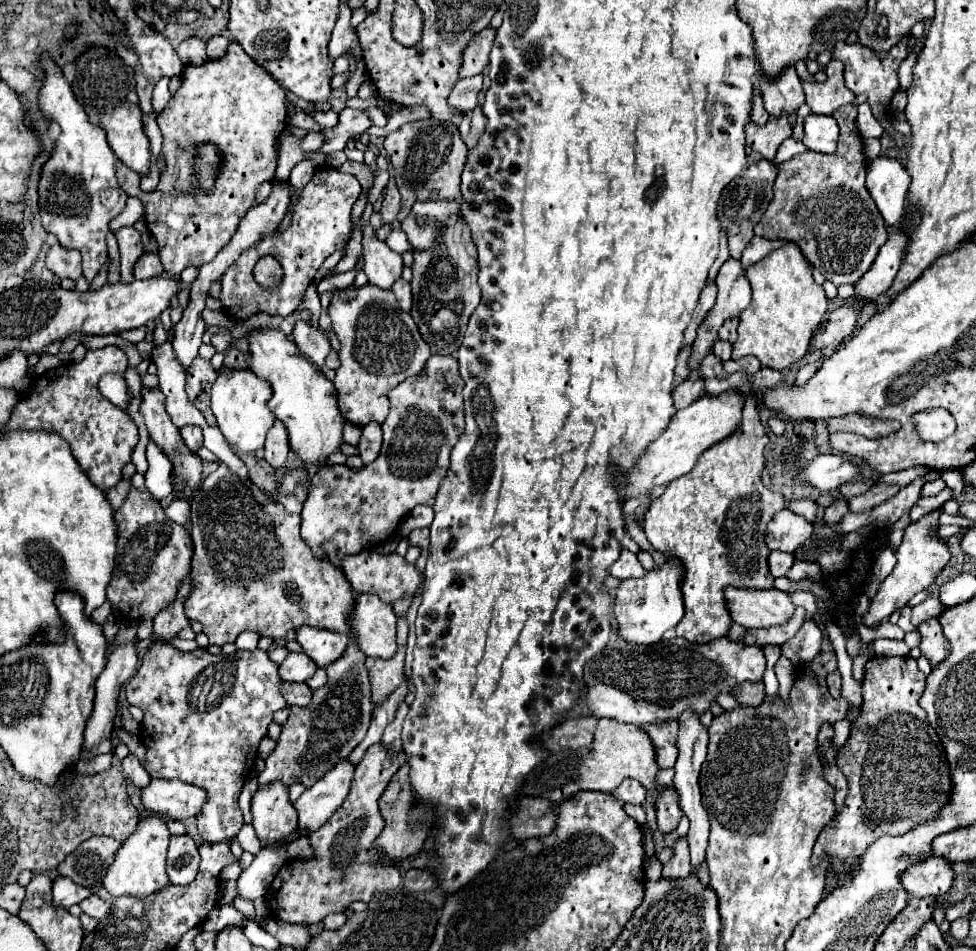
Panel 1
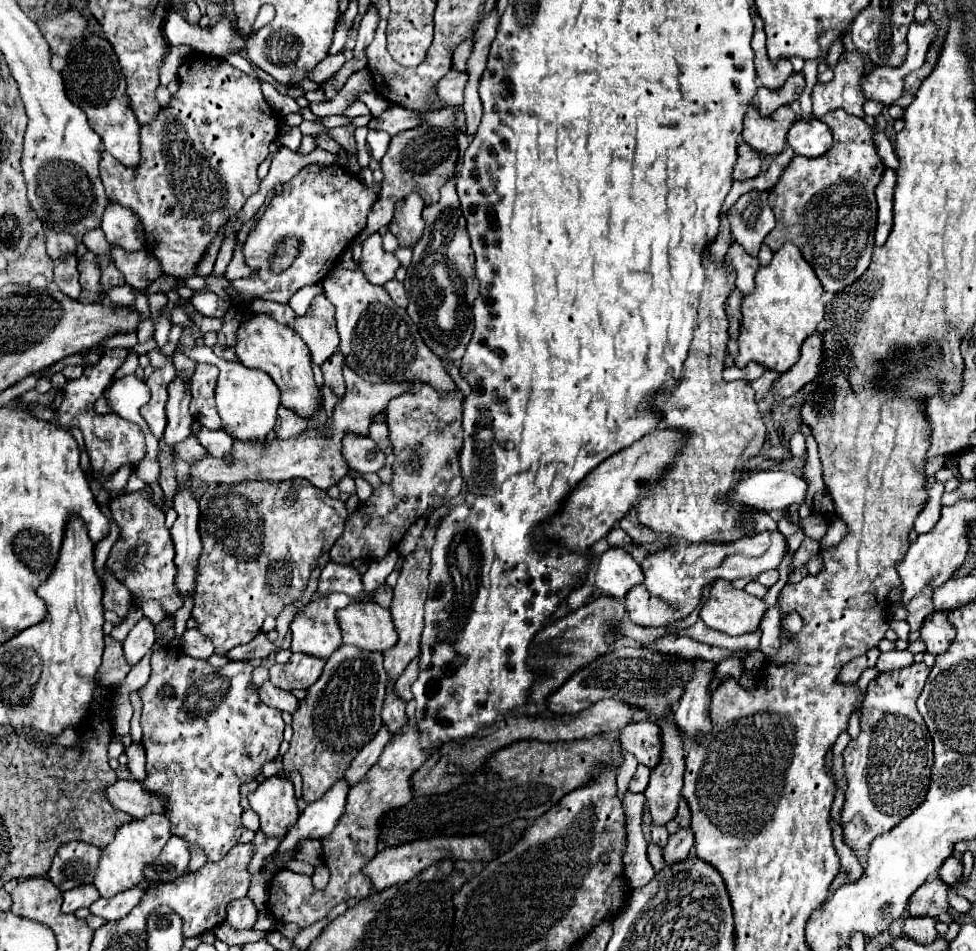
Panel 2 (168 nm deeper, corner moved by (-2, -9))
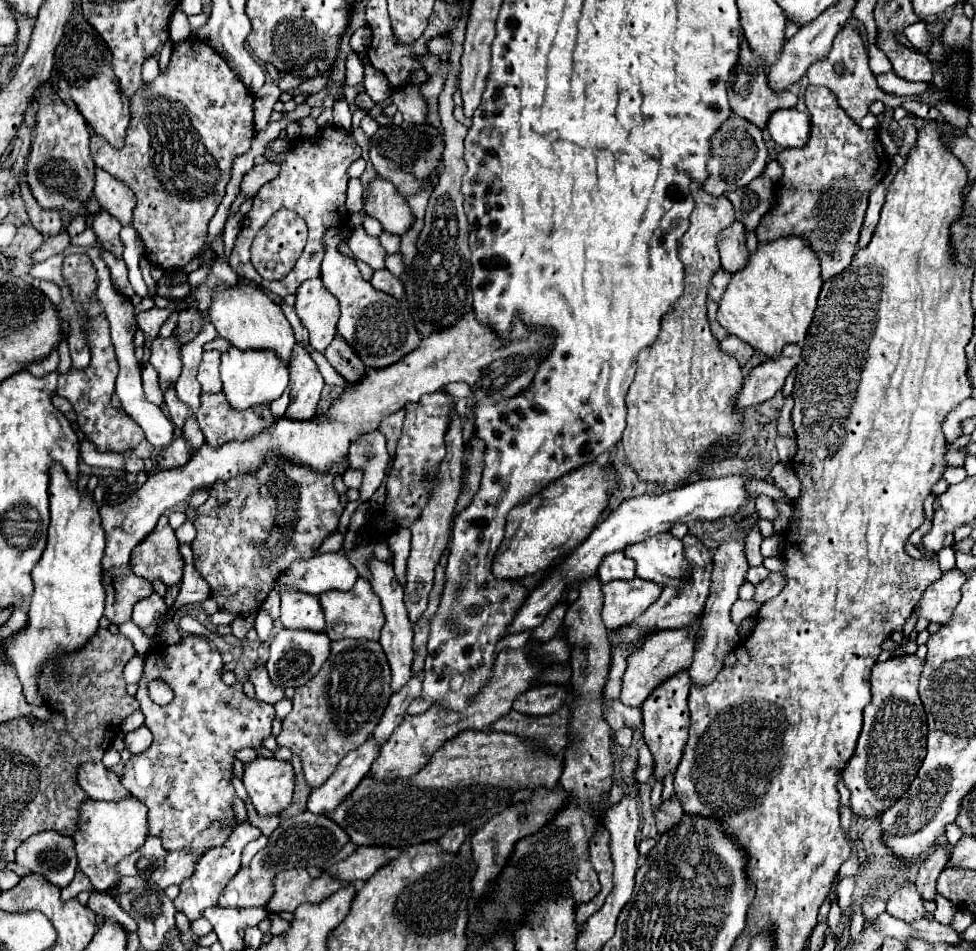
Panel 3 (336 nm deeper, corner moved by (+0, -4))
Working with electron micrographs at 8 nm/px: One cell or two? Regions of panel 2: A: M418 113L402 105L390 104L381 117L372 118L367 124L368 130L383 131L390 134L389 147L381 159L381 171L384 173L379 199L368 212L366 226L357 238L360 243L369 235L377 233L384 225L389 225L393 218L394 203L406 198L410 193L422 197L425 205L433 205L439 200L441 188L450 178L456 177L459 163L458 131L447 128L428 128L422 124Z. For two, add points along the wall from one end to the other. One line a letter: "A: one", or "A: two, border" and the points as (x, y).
A: two, border (422, 124), (414, 128), (401, 130), (392, 136)

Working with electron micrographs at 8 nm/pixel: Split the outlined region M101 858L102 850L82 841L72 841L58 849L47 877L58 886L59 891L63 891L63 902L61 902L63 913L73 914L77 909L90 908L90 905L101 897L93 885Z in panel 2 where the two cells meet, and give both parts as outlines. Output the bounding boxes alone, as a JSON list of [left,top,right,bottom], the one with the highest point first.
[[47,842,102,892],[61,884,100,914]]

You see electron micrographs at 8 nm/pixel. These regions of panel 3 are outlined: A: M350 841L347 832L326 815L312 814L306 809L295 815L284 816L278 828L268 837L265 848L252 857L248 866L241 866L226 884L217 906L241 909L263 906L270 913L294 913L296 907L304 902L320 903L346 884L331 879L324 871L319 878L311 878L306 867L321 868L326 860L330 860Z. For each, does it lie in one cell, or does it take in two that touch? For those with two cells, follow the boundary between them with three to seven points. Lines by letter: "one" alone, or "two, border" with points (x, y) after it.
A: two, border (305, 869), (297, 867), (281, 871), (273, 879), (272, 894), (266, 906)

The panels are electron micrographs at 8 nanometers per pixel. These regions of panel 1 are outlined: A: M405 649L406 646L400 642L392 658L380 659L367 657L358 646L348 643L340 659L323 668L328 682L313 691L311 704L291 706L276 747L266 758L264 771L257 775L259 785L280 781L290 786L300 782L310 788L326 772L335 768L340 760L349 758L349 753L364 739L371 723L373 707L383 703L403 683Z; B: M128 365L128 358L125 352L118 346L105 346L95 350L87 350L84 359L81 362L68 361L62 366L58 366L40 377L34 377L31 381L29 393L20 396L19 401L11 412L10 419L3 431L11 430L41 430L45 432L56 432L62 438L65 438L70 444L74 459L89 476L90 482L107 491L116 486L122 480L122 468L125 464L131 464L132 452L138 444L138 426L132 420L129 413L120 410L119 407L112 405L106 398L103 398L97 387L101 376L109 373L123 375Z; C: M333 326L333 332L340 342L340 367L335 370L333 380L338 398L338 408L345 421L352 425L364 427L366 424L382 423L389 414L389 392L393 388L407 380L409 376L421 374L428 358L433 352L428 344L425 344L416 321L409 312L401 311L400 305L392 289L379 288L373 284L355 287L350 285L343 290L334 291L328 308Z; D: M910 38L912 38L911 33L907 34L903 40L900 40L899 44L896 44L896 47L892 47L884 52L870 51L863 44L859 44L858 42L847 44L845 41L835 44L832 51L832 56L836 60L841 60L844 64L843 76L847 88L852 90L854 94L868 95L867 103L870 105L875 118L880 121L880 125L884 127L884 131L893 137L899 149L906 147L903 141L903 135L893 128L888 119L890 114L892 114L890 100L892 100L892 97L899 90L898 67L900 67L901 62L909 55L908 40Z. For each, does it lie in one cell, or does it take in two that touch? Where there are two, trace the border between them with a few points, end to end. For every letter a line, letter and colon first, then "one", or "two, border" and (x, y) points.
A: two, border (367, 657), (364, 662), (371, 683), (371, 701), (374, 705)
B: one
C: one
D: one

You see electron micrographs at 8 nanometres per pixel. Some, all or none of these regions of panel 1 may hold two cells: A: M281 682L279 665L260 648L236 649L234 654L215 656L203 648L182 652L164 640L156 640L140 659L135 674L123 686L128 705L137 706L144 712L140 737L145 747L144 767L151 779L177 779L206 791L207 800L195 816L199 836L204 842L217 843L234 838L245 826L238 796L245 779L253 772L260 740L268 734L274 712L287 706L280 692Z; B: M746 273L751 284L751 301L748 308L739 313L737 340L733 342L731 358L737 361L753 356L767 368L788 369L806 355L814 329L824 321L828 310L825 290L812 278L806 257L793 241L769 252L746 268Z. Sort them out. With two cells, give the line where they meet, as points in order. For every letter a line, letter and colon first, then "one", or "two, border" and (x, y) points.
A: one
B: one

